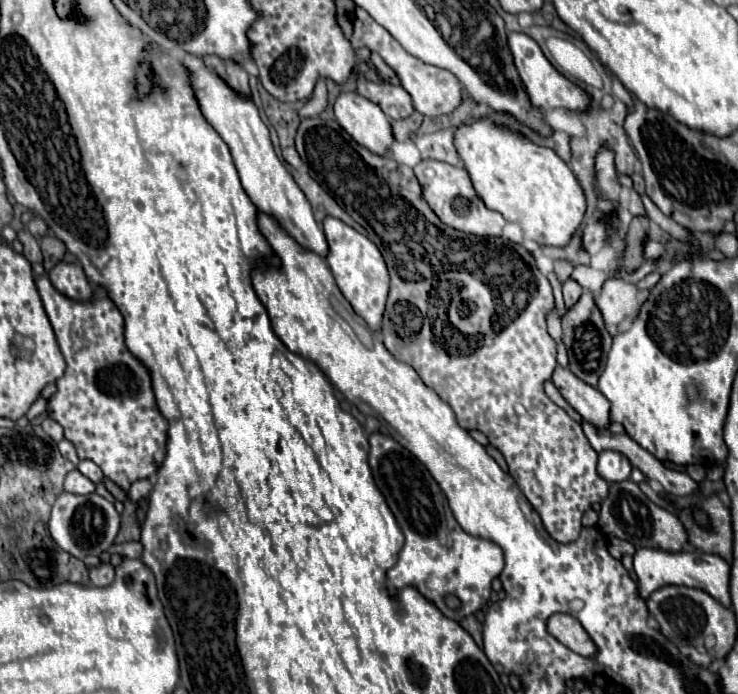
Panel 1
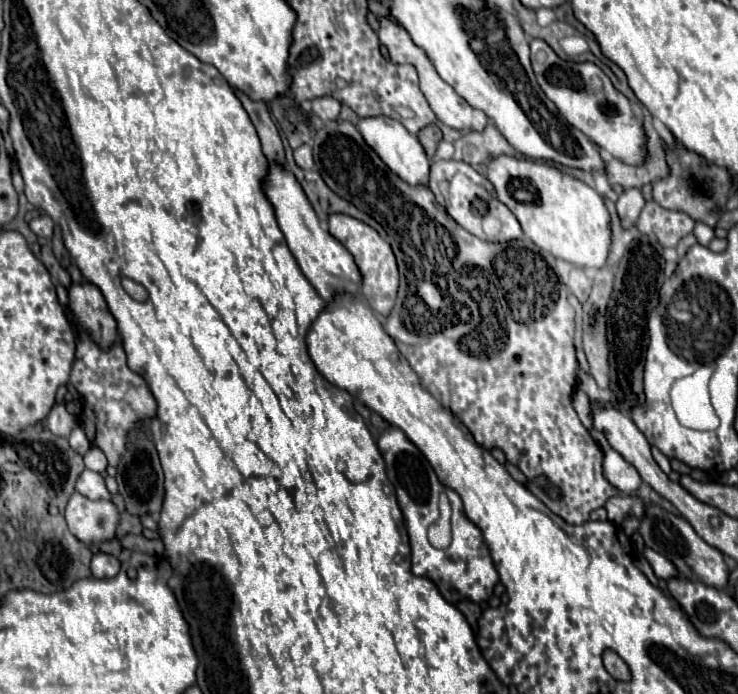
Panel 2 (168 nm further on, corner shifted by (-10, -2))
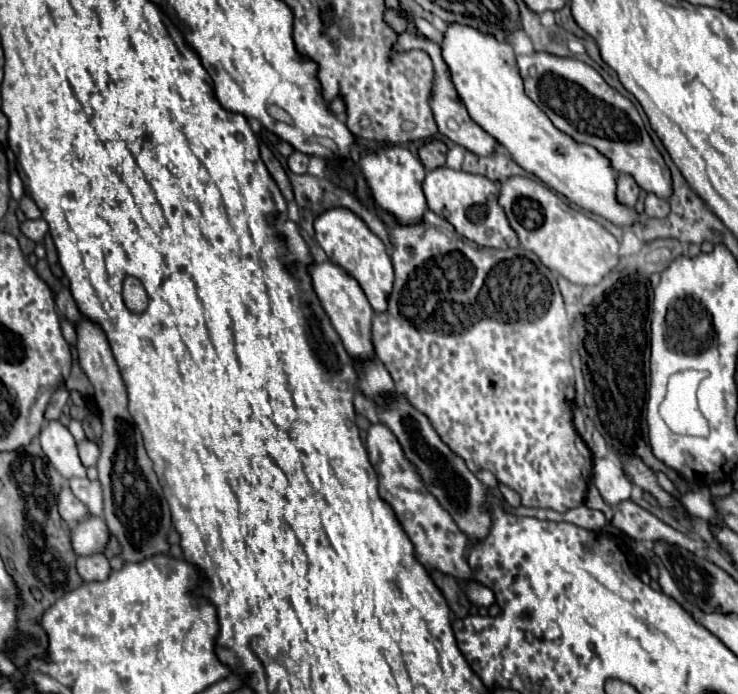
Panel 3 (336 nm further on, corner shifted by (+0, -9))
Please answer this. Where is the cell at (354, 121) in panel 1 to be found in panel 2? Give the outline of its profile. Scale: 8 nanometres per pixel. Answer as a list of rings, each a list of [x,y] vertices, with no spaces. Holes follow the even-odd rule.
[[[371,117],[371,119],[361,119],[357,123],[357,129],[361,131],[363,139],[367,145],[375,149],[375,153],[381,157],[381,161],[403,181],[409,185],[427,185],[429,183],[429,157],[425,155],[423,145],[415,135],[411,135],[399,121],[389,119],[389,117]]]

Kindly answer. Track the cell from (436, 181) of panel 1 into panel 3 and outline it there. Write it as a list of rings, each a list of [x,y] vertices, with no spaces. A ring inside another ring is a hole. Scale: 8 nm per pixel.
[[[447,166],[435,168],[427,172],[423,180],[423,192],[427,198],[427,206],[449,224],[453,224],[455,232],[463,238],[475,242],[483,248],[517,248],[519,240],[513,228],[509,226],[503,208],[497,204],[497,184],[487,180],[485,176],[469,174],[463,170],[451,170]]]

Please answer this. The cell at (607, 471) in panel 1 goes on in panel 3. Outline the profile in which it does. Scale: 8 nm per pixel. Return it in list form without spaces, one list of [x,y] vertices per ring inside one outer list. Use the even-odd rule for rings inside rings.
[[[615,456],[593,458],[591,480],[609,506],[617,506],[631,496],[631,482],[623,474],[623,466]]]

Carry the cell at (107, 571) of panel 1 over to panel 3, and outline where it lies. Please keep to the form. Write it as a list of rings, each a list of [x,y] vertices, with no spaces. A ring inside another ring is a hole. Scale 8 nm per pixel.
[[[97,552],[91,556],[79,556],[77,572],[85,582],[95,582],[95,580],[105,580],[111,572],[111,566],[109,560],[101,552]]]

